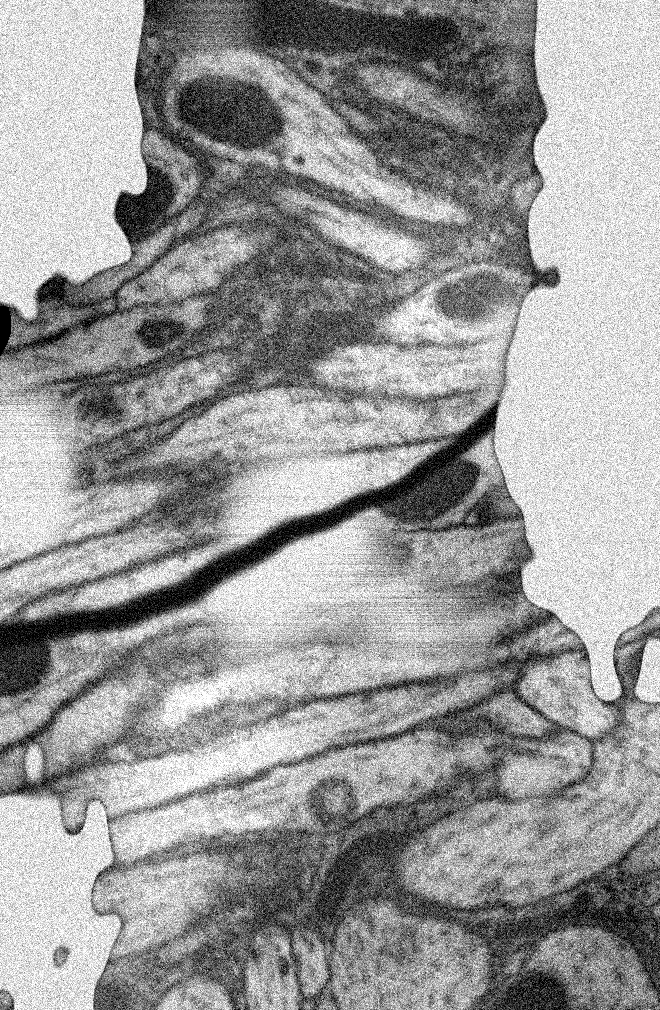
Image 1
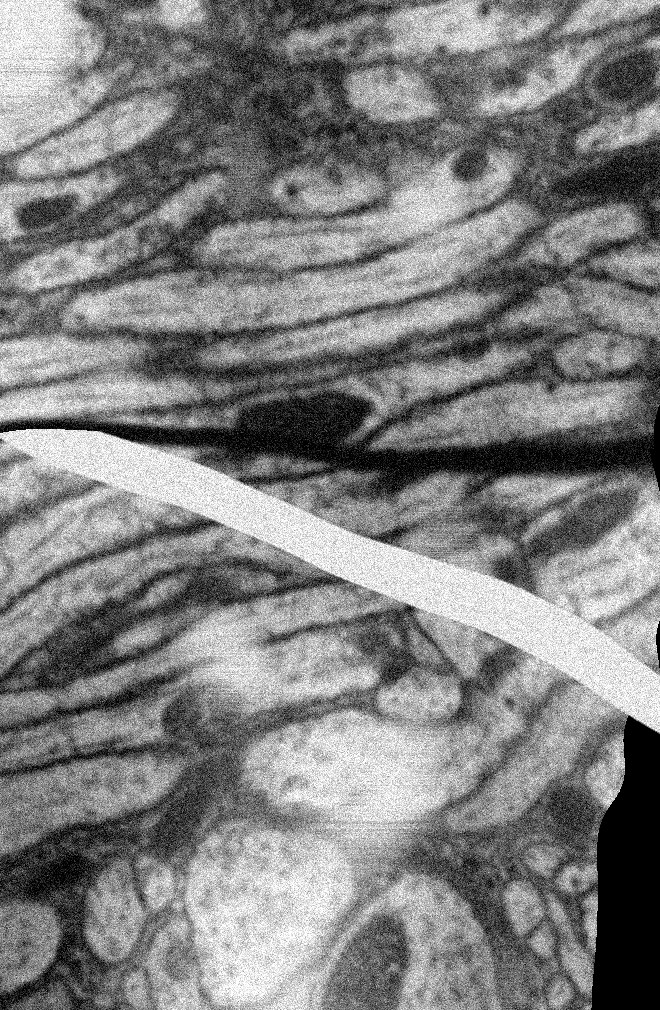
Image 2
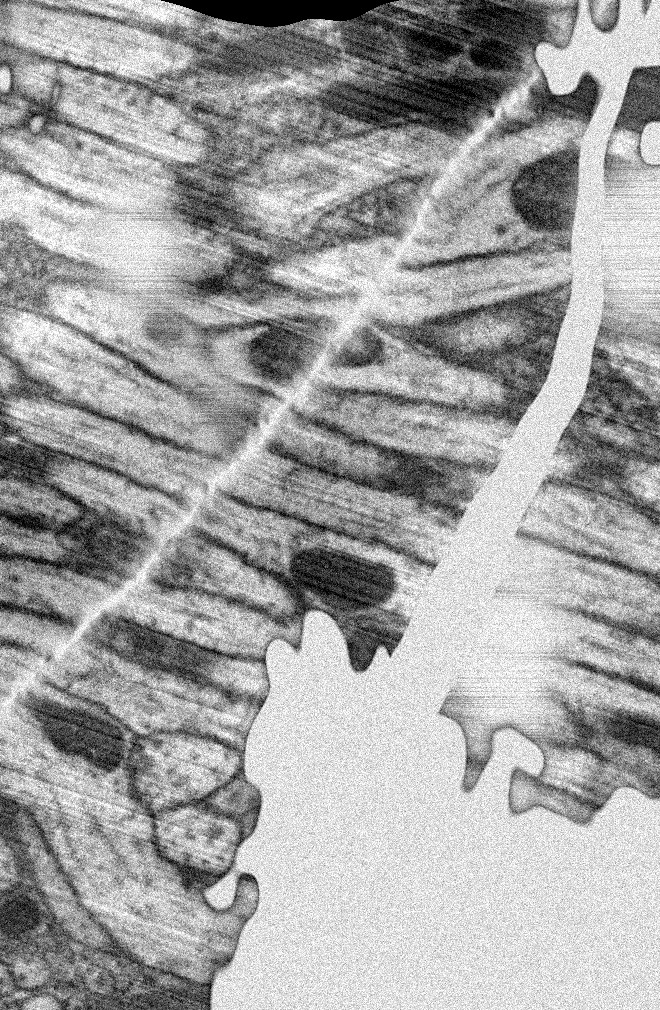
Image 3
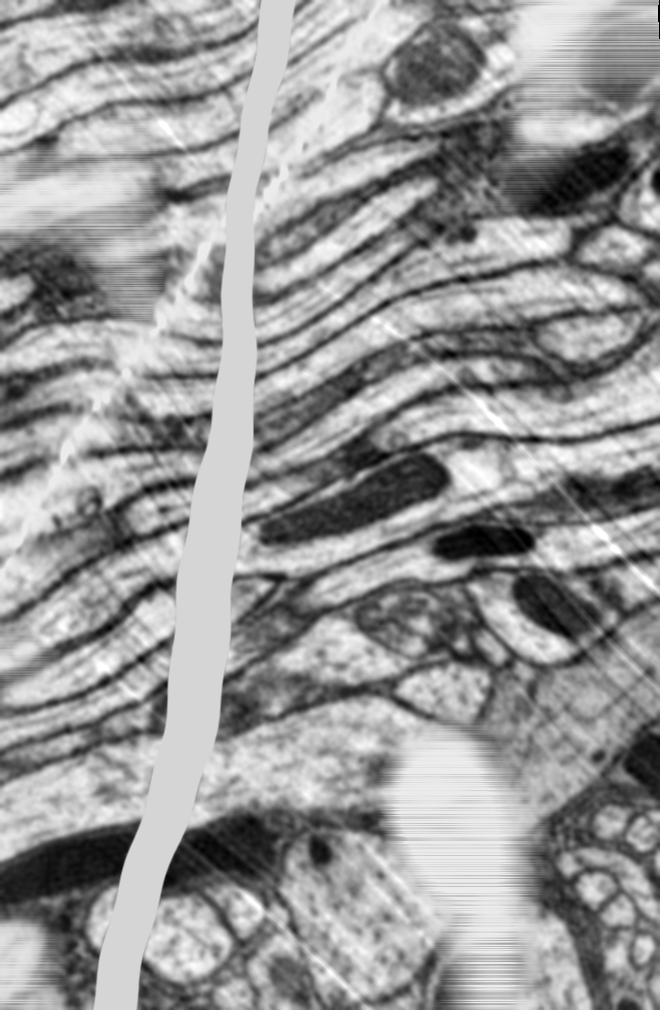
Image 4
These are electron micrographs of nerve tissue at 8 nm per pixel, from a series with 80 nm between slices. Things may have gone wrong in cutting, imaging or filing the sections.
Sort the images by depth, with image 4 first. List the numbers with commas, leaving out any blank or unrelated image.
4, 2, 1, 3

